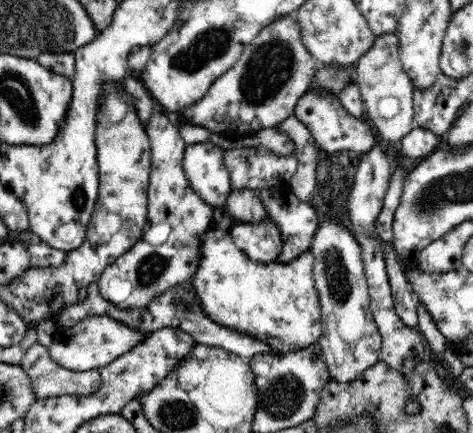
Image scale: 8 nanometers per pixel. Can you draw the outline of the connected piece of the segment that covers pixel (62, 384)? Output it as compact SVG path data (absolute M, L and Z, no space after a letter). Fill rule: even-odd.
M37 342L23 357L23 368L32 380L38 400L49 397L89 396L100 387L98 369L74 372L56 363L49 354L49 347Z

